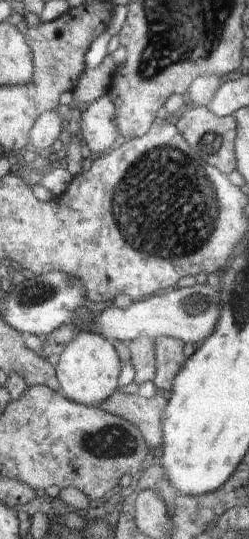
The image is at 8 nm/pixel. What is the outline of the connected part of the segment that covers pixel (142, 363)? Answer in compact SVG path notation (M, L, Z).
M138 336L127 346L131 349L130 363L135 369L134 382L137 385L145 381L154 381L156 369L153 342L154 340L147 336Z

